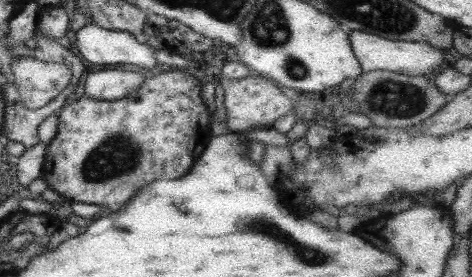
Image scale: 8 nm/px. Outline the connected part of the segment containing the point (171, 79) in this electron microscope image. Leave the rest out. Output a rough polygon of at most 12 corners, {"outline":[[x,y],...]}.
{"outline":[[184,69],[56,112],[40,176],[118,210],[212,136]]}

